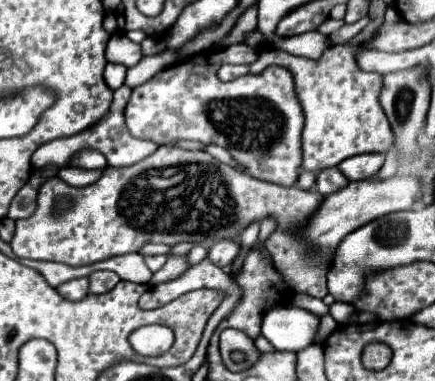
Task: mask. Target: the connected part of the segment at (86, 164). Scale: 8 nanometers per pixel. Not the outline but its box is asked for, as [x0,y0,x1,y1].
[71,151,107,169]

